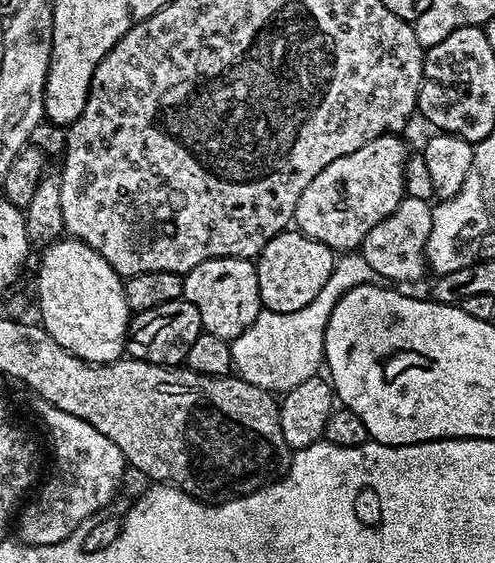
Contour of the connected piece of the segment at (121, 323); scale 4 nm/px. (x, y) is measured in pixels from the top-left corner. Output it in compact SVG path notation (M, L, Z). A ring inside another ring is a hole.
M59 239L41 250L42 262L38 265L38 309L42 312L42 328L72 355L90 361L94 365L106 365L123 356L126 347L126 328L132 316L126 302L123 278L83 241Z

